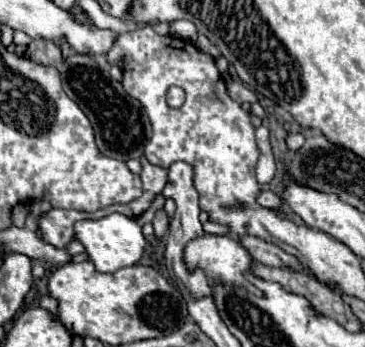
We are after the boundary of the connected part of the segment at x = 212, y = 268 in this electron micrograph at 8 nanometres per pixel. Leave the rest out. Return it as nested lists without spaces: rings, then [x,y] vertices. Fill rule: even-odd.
[[[204,235],[186,245],[186,263],[190,269],[204,269],[206,277],[212,281],[232,283],[246,287],[248,291],[260,295],[260,291],[244,281],[244,271],[250,271],[254,259],[250,253],[232,237],[226,235]]]

